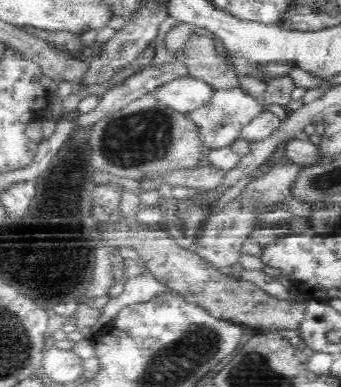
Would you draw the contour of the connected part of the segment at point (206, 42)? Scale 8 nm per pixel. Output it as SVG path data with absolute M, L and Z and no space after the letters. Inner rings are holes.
M194 34L180 53L196 79L202 79L213 89L240 89L236 71L218 58L215 48L212 38Z

